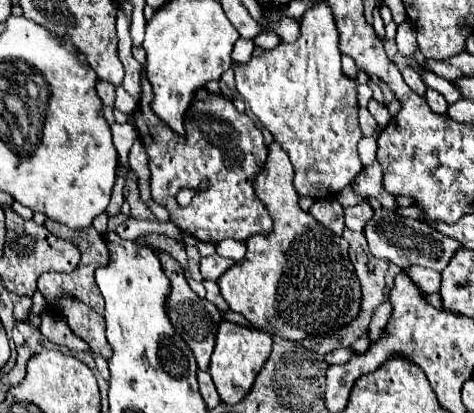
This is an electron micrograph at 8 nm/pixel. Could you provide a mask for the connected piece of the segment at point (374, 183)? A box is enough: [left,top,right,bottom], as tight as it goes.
[351,162,395,210]

